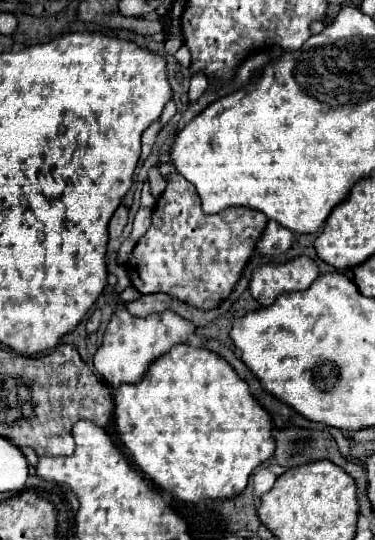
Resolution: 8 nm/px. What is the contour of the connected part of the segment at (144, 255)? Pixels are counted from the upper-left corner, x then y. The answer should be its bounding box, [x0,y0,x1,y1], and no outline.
[127,173,267,309]

